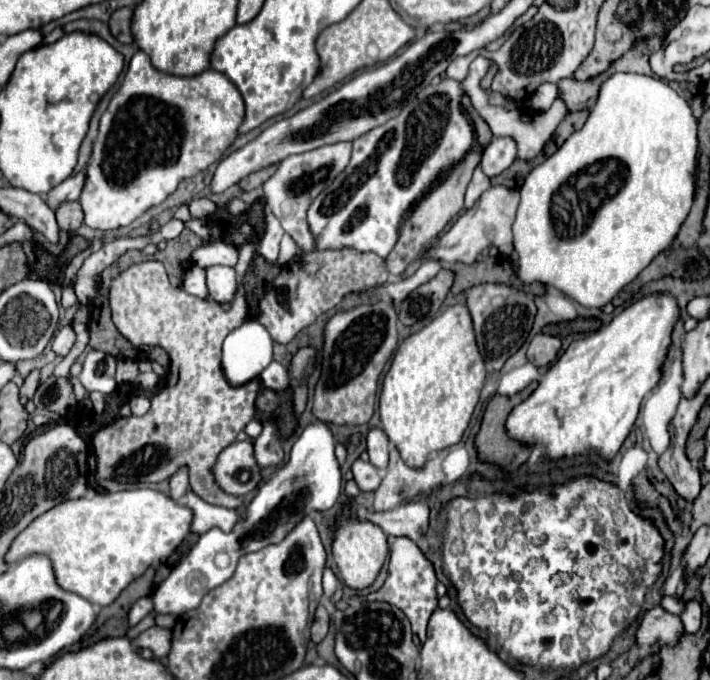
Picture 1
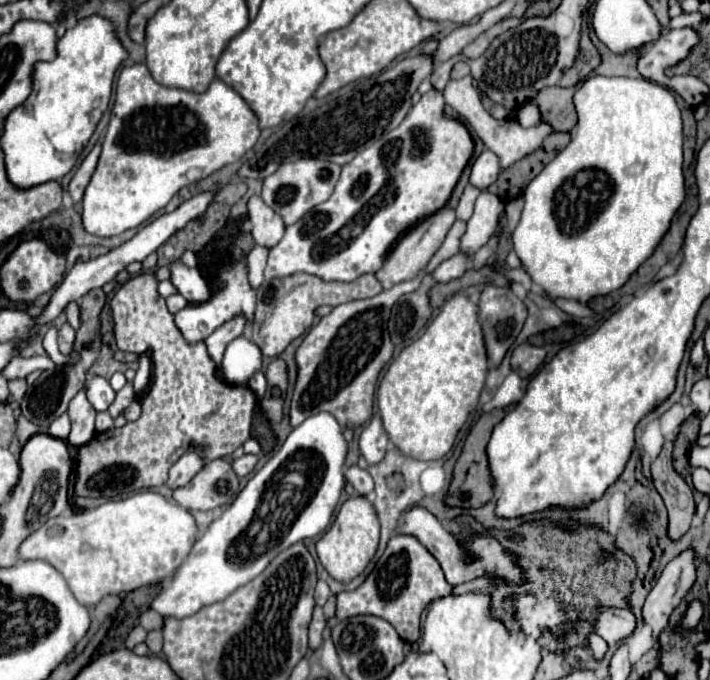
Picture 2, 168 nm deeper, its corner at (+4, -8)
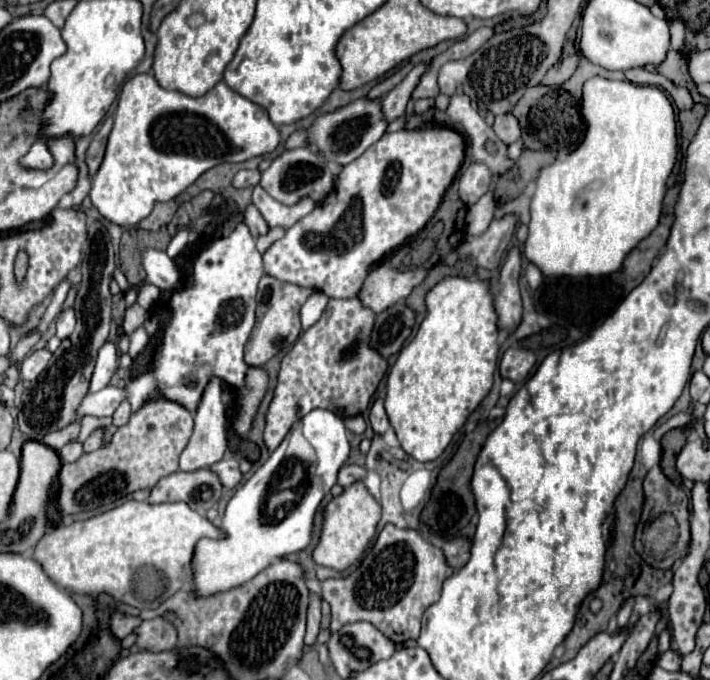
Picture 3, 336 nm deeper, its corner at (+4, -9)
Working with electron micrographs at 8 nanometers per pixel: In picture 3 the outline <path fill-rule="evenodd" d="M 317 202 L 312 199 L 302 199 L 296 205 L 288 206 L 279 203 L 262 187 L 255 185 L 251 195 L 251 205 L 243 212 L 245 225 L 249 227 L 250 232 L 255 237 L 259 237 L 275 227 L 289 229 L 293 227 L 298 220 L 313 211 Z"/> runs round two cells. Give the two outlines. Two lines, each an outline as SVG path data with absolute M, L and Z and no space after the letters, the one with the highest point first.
M259 184L254 186L251 204L258 209L269 229L281 227L287 230L289 227L293 227L298 220L304 218L305 215L310 214L317 202L305 198L296 203L296 205L283 205L273 197L270 197L270 195L267 195Z
M248 205L248 208L243 212L245 225L249 227L250 232L255 237L259 237L269 231L268 224L260 215L258 209L254 205Z

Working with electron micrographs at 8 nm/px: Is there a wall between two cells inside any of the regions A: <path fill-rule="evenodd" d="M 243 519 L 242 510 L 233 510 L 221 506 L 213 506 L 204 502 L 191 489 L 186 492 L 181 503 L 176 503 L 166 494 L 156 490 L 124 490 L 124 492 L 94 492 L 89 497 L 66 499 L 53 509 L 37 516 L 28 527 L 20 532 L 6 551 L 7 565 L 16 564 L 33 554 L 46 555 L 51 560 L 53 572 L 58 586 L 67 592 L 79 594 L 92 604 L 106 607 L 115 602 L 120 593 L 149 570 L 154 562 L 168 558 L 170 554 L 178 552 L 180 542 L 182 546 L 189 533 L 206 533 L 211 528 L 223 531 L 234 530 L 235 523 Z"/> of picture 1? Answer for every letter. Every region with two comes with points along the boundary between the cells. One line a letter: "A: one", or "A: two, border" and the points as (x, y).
A: two, border (181, 502), (192, 513), (189, 525), (191, 531)

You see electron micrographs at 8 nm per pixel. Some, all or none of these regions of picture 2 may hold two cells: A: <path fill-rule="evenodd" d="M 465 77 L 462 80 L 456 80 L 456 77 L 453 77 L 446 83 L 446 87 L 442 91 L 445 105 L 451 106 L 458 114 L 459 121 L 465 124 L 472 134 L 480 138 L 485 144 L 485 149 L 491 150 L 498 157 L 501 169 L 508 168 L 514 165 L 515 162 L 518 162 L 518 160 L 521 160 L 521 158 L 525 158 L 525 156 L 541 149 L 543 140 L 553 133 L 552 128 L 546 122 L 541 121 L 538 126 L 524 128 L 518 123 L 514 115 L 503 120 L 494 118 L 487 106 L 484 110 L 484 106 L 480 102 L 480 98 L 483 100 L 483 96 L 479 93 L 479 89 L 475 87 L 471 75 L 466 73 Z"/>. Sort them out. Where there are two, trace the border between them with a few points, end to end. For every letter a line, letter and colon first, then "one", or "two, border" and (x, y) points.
A: one

